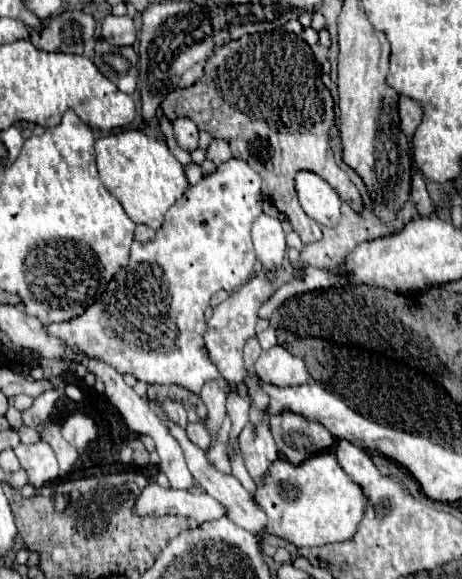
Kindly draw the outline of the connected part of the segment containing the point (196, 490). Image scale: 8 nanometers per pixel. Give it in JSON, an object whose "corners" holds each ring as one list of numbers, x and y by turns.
{"corners":[[149,483,141,497,137,499,135,513,137,515,183,515,191,517,197,523,213,521,227,515,227,509,201,489,199,485,187,491,163,489,157,483]]}

